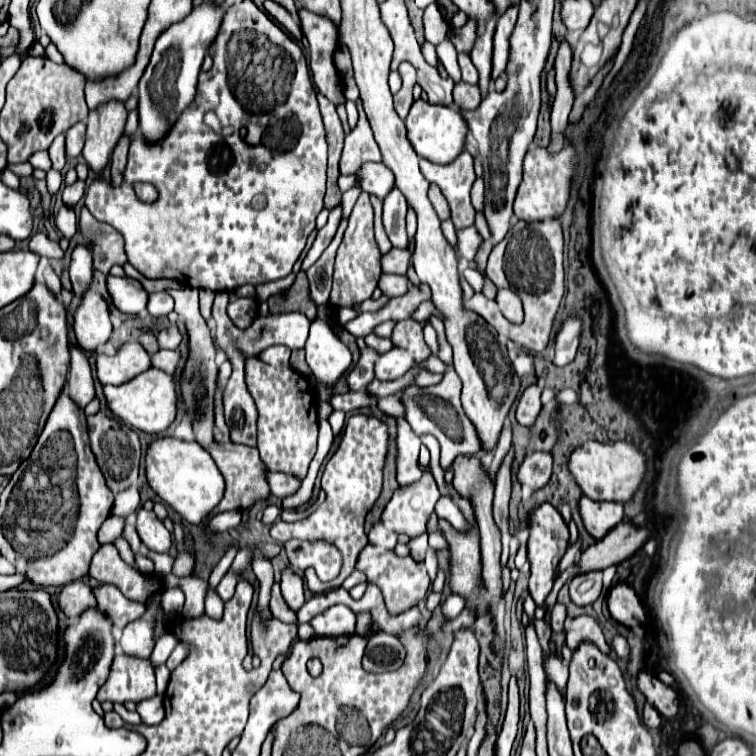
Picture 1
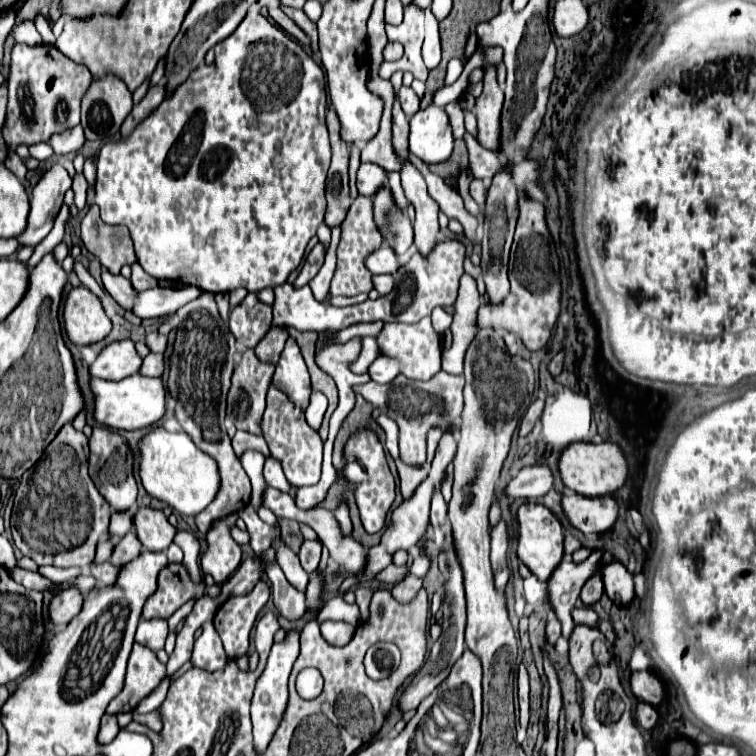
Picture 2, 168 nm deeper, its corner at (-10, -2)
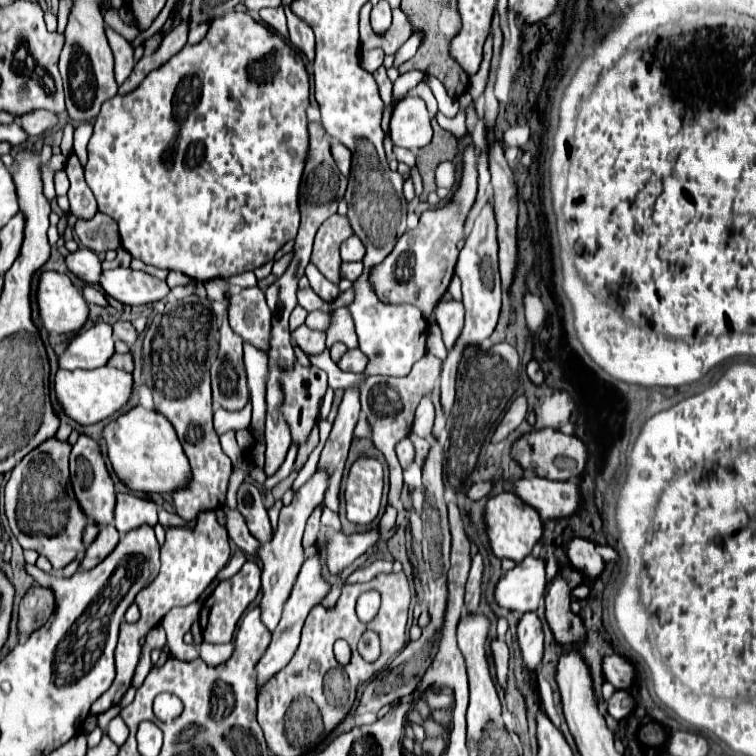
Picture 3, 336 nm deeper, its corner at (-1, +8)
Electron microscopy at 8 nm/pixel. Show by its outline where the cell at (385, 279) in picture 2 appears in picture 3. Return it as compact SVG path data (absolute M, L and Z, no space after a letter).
M343 263L341 265L341 277L343 279L355 281L361 277L361 273L363 273L363 263Z

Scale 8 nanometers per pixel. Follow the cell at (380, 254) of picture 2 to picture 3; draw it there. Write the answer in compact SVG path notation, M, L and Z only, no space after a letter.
M353 235L341 245L341 259L343 261L363 261L363 243L359 241L359 237Z

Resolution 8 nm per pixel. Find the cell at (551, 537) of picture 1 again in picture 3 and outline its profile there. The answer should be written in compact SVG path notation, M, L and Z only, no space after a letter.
M499 493L487 501L485 509L485 521L487 521L487 533L489 533L489 543L491 549L497 557L507 557L513 559L515 563L523 561L527 555L531 555L533 547L539 543L543 535L543 523L539 513L531 509L525 501L519 501L515 493Z

